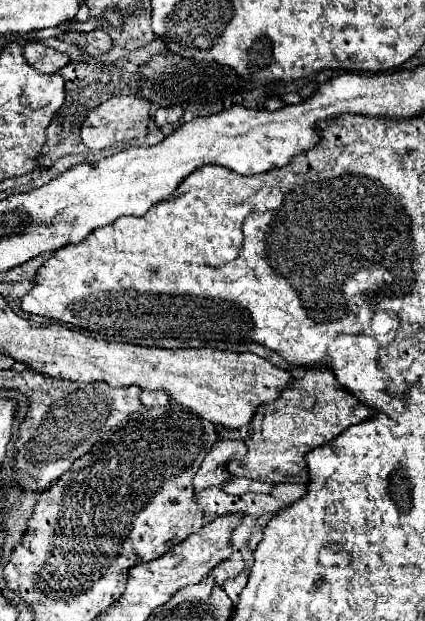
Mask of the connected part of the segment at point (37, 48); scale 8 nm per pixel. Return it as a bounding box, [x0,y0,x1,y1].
[23,42,69,74]

